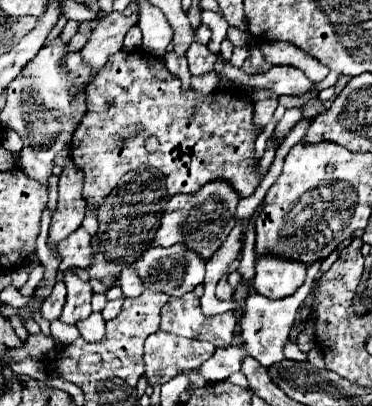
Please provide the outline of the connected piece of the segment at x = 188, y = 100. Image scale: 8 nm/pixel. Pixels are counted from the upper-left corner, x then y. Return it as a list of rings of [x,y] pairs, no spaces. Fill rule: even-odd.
[[[142,49],[136,51],[118,51],[108,57],[108,63],[86,87],[86,113],[74,131],[71,141],[72,160],[84,173],[84,199],[88,203],[100,203],[118,181],[132,169],[140,165],[156,165],[164,177],[170,195],[176,193],[194,193],[202,185],[214,179],[226,179],[240,197],[248,197],[260,185],[260,177],[256,175],[254,161],[254,141],[260,133],[258,127],[252,125],[252,101],[240,89],[216,89],[210,95],[198,95],[194,89],[182,91],[180,79],[172,75],[160,57],[154,57]],[[148,135],[156,135],[160,139],[160,147],[156,153],[148,153],[144,149],[144,141]],[[126,139],[126,145],[120,141]]]

